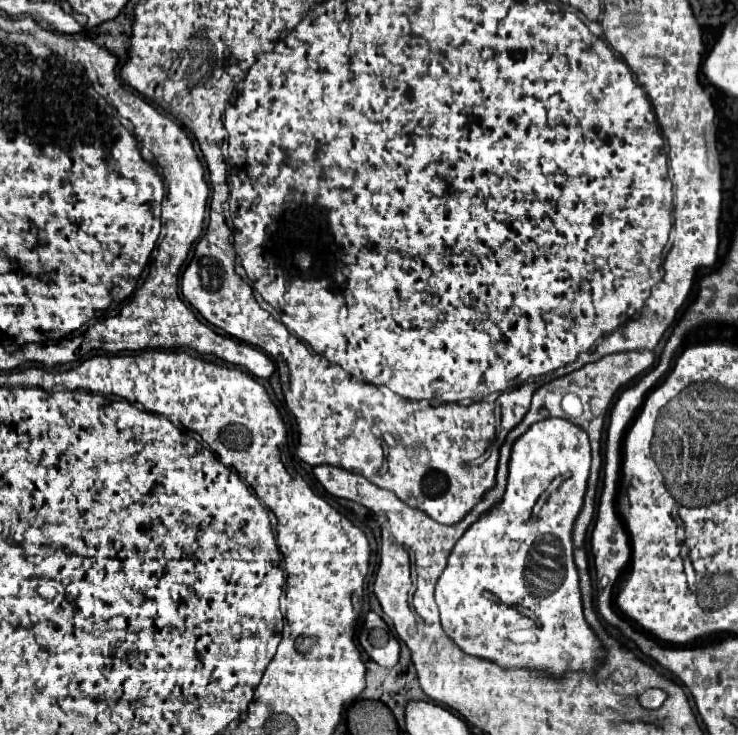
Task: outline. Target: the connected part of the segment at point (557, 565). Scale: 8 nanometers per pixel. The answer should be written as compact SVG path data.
M565 418L541 420L513 444L505 500L463 534L435 588L441 626L465 654L489 660L505 670L523 668L555 678L579 670L595 674L605 664L603 644L583 616L579 572L573 560L573 524L583 506L589 468L589 436Z

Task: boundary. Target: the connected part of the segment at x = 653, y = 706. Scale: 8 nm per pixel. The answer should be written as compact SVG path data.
M641 690L637 694L639 704L647 710L657 710L665 702L665 698L667 698L667 694L663 690Z

